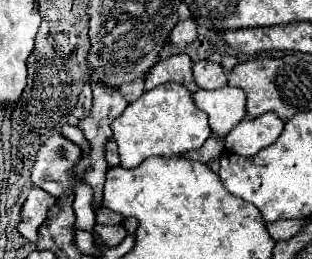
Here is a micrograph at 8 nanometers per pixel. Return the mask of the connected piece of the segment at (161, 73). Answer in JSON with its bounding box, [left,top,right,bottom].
[145,53,199,93]

